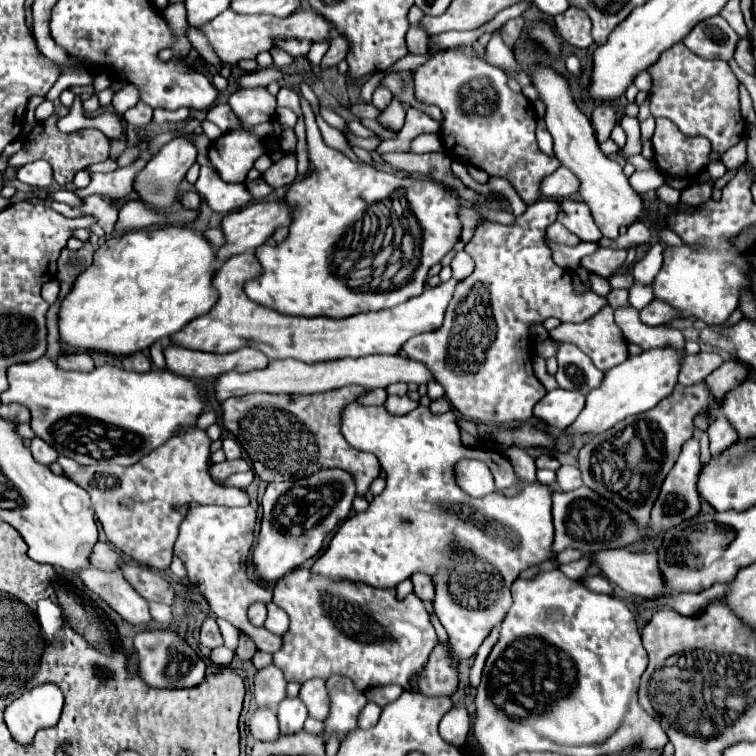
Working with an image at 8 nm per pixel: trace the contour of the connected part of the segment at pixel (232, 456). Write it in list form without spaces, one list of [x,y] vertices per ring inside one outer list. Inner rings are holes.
[[[225,438],[225,440],[223,440],[223,450],[225,450],[227,460],[237,460],[237,458],[241,458],[241,448],[239,448],[239,444],[237,444],[233,438]]]

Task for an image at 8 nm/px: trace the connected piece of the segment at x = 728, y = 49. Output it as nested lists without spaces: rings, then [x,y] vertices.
[[[713,16],[699,22],[685,38],[683,44],[703,58],[719,58],[729,62],[733,58],[739,36],[727,24],[725,18]]]

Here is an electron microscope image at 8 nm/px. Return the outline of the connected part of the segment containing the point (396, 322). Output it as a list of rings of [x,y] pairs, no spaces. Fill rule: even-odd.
[[[255,252],[233,254],[227,258],[213,276],[213,286],[219,292],[219,302],[211,312],[191,320],[183,330],[173,334],[169,340],[183,344],[185,348],[195,348],[203,352],[233,352],[235,348],[251,346],[261,350],[269,360],[295,358],[305,364],[329,362],[339,358],[359,358],[369,354],[397,354],[401,346],[417,334],[433,332],[443,324],[445,310],[453,298],[455,286],[459,280],[451,278],[449,282],[439,284],[437,288],[427,288],[421,296],[411,298],[391,310],[377,310],[355,314],[343,320],[331,318],[303,318],[303,316],[285,316],[273,308],[255,304],[247,298],[243,286],[257,278],[263,272]]]

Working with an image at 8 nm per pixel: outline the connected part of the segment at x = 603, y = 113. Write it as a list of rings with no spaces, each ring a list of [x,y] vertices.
[[[600,104],[592,112],[591,124],[597,134],[597,140],[605,142],[611,136],[613,126],[617,124],[617,114],[613,108],[609,108],[606,104]]]

